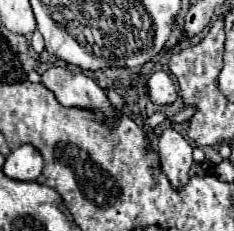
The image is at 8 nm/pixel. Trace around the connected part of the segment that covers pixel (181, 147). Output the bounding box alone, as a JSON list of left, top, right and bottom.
[158,128,192,186]

